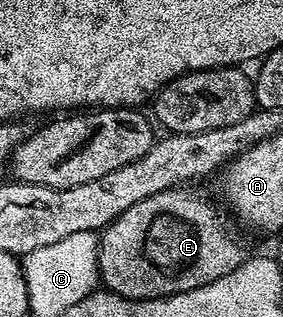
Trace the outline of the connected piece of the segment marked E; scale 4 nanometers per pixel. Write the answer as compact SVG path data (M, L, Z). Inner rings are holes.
M182 184L147 196L145 200L131 204L131 208L124 210L100 231L97 243L98 272L100 285L104 289L125 298L162 298L164 294L178 294L203 284L211 284L211 280L219 280L219 276L239 268L239 264L247 257L247 251L237 235L238 227L234 219L224 209L217 210L208 192L197 186L200 185Z

